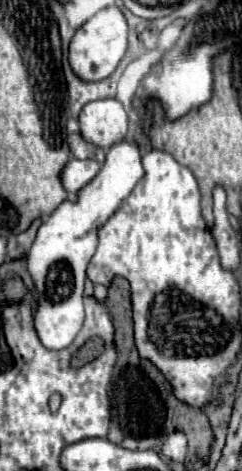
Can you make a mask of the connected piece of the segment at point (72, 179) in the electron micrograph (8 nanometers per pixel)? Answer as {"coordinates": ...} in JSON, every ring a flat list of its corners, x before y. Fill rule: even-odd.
{"coordinates":[[71,159,61,173,61,181,69,197,75,197,99,173,99,169,101,165,95,159,87,159,87,161]]}

